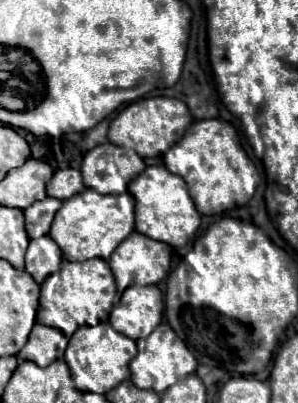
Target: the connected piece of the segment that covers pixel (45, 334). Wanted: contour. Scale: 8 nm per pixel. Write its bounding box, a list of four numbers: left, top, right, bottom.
[18,325,68,367]

